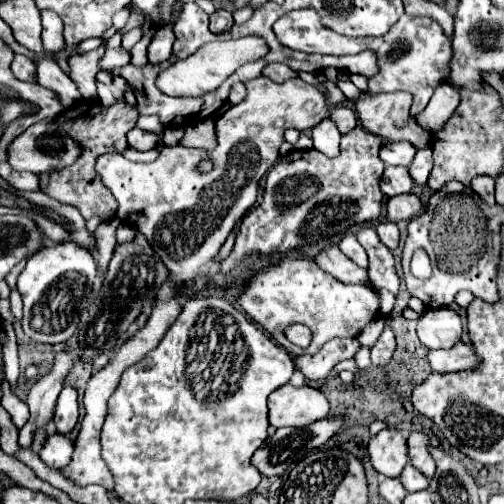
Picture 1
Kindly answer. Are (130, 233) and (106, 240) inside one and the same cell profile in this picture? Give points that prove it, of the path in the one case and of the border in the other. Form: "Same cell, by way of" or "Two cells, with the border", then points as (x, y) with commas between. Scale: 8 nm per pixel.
Two cells, with the border (117, 244), (116, 231), (117, 228), (121, 225), (121, 223), (123, 223)

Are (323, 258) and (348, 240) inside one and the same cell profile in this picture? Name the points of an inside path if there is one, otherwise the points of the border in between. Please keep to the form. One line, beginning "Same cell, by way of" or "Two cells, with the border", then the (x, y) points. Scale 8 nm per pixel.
Two cells, with the border (337, 242), (340, 250), (350, 260), (353, 260), (358, 266), (367, 269)

